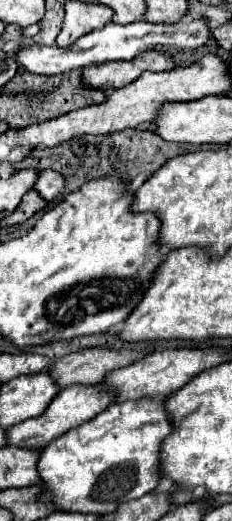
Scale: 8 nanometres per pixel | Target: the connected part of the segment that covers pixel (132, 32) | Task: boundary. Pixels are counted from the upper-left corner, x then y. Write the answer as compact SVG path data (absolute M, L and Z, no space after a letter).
M184 19L170 25L154 25L148 21L136 21L130 25L106 25L102 29L90 31L84 37L80 37L74 45L68 49L62 49L58 45L42 47L42 45L28 45L26 49L20 49L16 53L16 61L26 67L30 73L38 75L54 75L64 73L72 69L82 69L90 65L100 65L106 61L132 61L136 55L158 49L158 47L180 47L180 49L200 49L208 43L212 35L212 29L206 19Z

